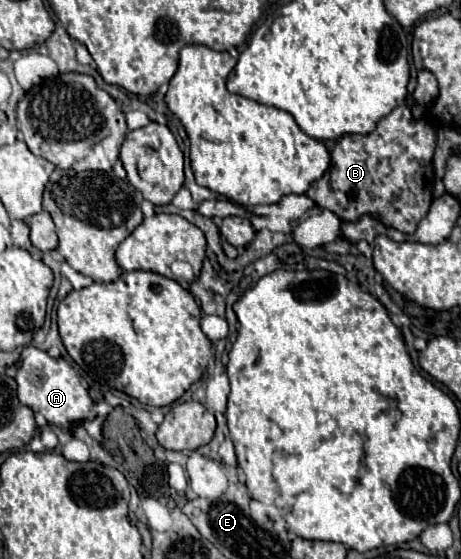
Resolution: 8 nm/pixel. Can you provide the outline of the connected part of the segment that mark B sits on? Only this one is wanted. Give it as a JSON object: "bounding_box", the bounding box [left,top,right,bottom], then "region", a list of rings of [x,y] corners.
{"bounding_box":[306,107,436,235],"region":[[[396,107],[370,135],[344,135],[338,139],[330,169],[310,185],[306,195],[344,221],[374,215],[384,225],[412,235],[432,203],[434,147],[436,131],[424,121],[412,123],[408,107]]]}

